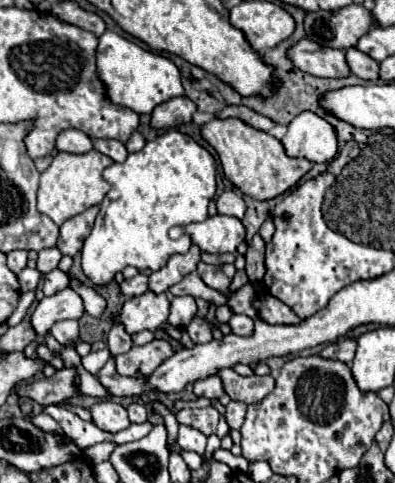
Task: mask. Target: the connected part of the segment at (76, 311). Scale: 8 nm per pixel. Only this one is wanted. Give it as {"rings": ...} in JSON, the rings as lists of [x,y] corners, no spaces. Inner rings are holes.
{"rings":[[[63,289],[51,297],[43,297],[31,313],[29,323],[37,337],[45,337],[53,323],[61,319],[79,319],[83,315],[83,299],[73,289]]]}

